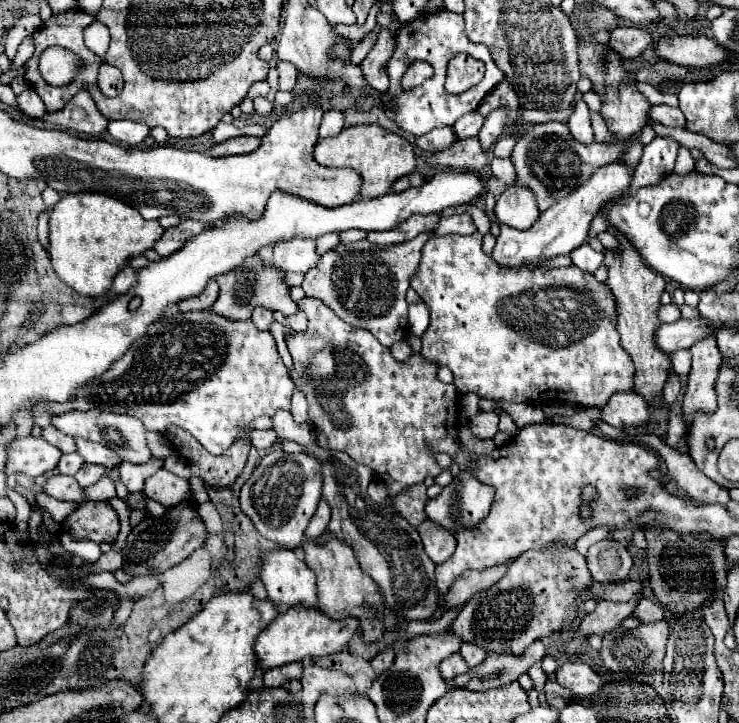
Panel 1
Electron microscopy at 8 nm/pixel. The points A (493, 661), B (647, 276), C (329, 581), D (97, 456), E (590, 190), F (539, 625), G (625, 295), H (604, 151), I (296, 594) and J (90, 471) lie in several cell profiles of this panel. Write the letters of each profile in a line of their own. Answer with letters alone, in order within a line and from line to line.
A
B G
C
D
E
F
H
I
J

